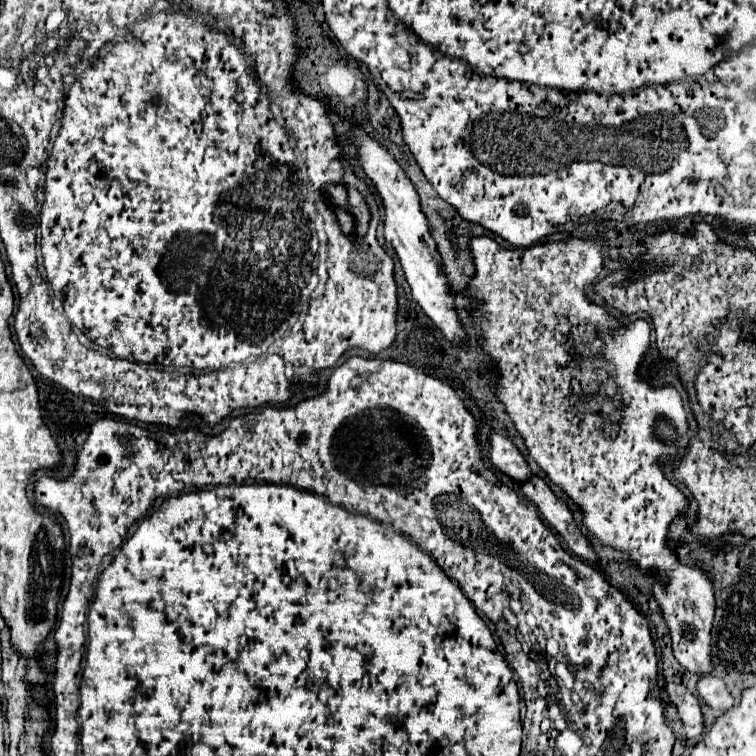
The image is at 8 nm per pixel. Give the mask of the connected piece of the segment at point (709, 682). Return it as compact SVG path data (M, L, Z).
M702 676L698 682L698 694L714 710L726 712L734 706L734 698L728 692L724 680L720 680L716 676Z

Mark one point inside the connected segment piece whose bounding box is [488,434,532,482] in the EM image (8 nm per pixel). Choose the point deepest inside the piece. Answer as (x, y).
(505, 456)

